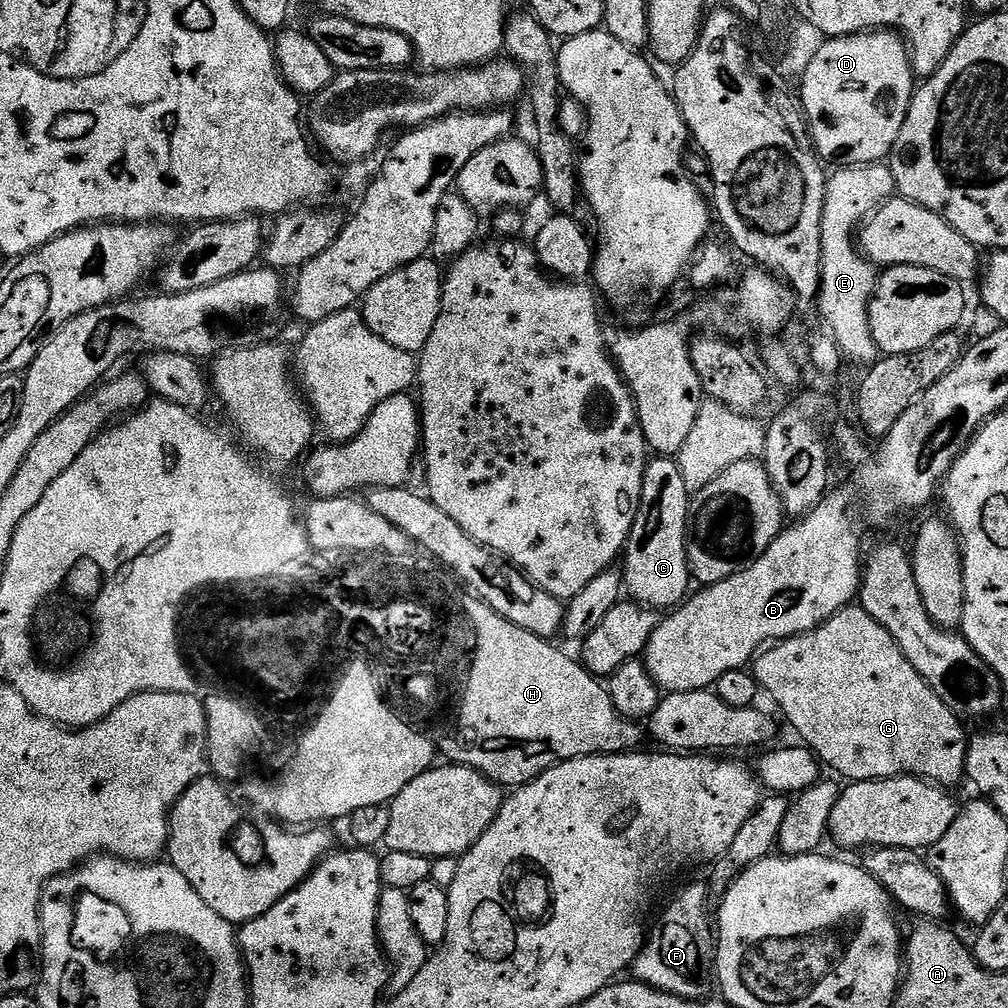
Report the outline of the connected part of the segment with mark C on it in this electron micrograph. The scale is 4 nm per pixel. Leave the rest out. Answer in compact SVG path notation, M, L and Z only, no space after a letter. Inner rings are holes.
M652 458L644 472L642 498L632 533L622 556L624 586L635 603L653 610L672 610L689 595L688 529L690 493L682 482L682 470L672 458Z

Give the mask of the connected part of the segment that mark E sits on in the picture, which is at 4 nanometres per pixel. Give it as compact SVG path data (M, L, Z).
M887 163L859 164L853 168L841 167L827 177L822 214L822 262L820 263L820 316L824 319L841 353L856 364L871 366L878 359L878 349L870 334L868 304L876 289L877 269L860 255L854 237L864 221L880 205L893 199L896 183L891 167Z

